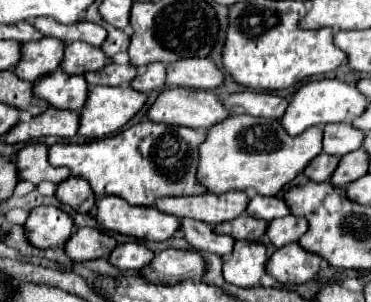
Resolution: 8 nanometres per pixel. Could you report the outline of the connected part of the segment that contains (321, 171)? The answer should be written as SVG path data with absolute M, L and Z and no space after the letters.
M320 153L316 159L312 159L312 163L308 163L308 167L304 169L304 175L312 181L328 181L336 165L338 165L338 157Z

